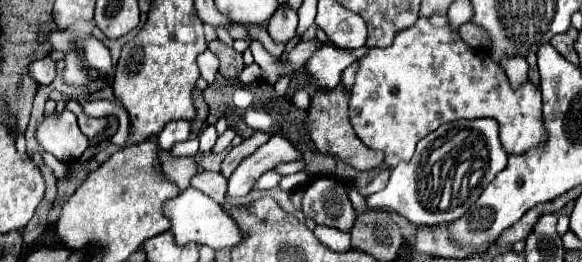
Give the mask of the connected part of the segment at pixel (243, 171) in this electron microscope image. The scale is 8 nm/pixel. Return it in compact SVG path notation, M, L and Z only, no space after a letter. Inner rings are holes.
M272 136L268 144L260 146L260 150L256 150L256 154L248 156L238 168L236 172L230 176L228 180L228 198L236 198L236 196L246 196L256 180L268 172L274 170L278 164L286 164L286 162L296 162L300 160L302 154L300 150L296 150L286 138L282 136Z

